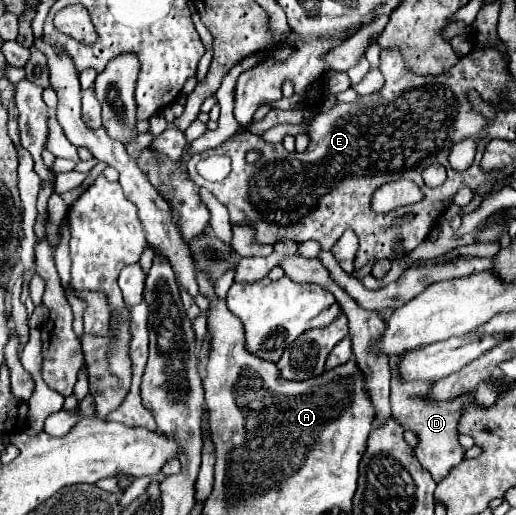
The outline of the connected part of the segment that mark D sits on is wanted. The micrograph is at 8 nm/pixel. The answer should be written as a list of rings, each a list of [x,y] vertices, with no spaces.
[[[391,356],[389,364],[391,364],[391,408],[393,408],[393,418],[395,422],[399,422],[405,430],[411,430],[417,434],[419,442],[413,448],[415,458],[419,460],[419,464],[431,472],[435,482],[441,482],[451,468],[455,468],[459,462],[463,462],[465,450],[459,446],[457,442],[457,422],[461,416],[461,406],[465,402],[469,402],[473,398],[473,392],[463,394],[451,402],[427,402],[421,396],[425,396],[431,388],[431,384],[427,382],[401,382],[399,374],[397,374],[397,364],[403,356]]]

